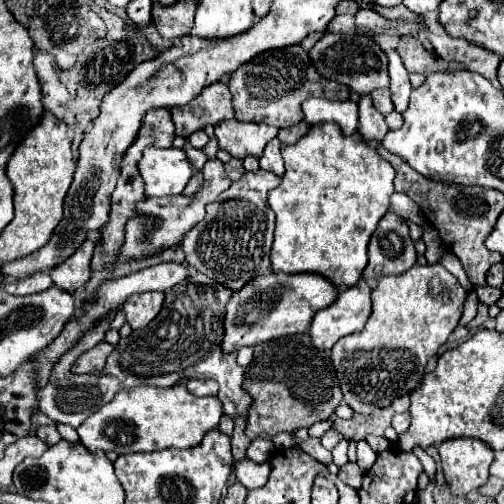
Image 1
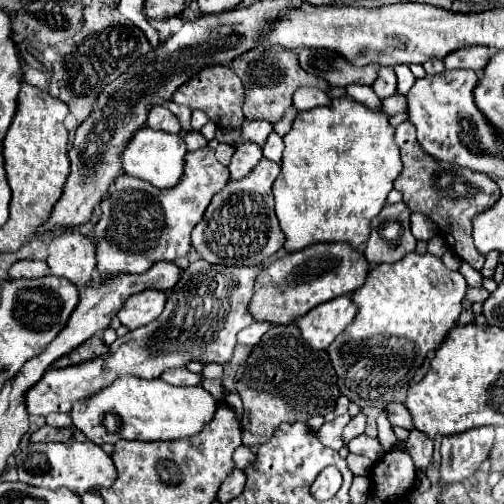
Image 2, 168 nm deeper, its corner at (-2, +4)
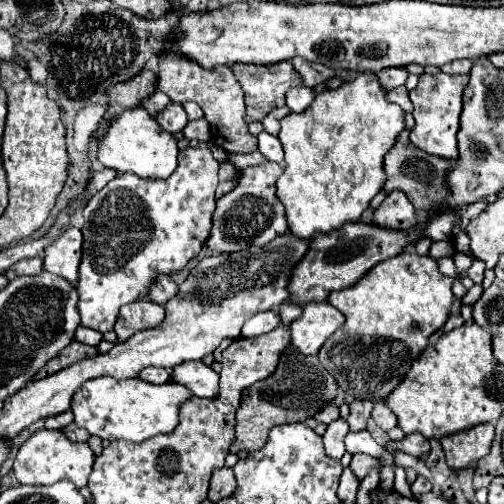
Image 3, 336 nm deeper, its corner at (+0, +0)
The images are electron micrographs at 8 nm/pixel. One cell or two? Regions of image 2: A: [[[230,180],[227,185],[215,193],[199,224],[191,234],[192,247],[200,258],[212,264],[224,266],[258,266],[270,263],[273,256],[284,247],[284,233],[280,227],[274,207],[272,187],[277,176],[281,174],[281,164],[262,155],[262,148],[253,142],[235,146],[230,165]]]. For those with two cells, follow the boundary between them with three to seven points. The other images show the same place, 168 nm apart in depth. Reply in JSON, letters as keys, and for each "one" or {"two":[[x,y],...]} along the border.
{"A":{"two":[[263,157],[245,176],[238,180],[229,180]]}}

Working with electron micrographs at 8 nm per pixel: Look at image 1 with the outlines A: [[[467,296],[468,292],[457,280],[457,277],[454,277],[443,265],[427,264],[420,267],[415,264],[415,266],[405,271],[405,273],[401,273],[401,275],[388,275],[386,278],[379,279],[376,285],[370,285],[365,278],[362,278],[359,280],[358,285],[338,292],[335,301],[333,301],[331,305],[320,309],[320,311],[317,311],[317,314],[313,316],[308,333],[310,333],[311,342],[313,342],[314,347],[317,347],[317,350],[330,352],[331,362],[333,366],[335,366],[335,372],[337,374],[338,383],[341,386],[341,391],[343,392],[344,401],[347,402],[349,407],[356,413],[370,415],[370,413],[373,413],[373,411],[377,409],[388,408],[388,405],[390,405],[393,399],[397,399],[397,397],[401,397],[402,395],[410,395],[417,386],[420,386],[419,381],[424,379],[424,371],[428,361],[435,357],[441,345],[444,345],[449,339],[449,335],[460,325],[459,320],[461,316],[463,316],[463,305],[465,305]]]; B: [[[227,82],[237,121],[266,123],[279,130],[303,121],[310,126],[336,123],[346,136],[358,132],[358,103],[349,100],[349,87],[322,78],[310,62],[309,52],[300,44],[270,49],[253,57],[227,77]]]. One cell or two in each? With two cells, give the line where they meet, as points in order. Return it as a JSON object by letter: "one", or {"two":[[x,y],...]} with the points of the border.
{"A":{"two":[[373,285],[370,293],[371,311],[364,326],[358,332],[342,337],[330,351]]},"B":{"two":[[348,100],[331,100],[329,98],[310,96],[302,104],[304,120]]}}

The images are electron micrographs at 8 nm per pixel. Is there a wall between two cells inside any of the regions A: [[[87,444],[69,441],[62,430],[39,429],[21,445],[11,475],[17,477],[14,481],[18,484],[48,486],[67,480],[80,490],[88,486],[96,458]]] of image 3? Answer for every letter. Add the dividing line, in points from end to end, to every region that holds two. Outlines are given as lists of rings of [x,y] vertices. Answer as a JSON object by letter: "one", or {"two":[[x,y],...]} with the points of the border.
{"A":"one"}

